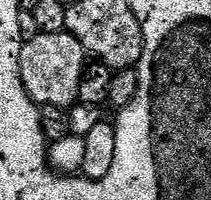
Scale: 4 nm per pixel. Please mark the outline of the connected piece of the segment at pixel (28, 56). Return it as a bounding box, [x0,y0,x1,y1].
[19,32,85,110]

